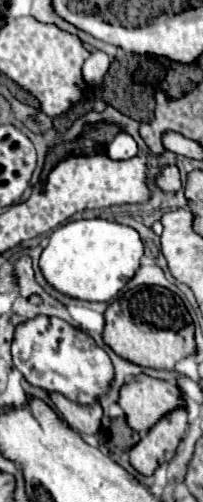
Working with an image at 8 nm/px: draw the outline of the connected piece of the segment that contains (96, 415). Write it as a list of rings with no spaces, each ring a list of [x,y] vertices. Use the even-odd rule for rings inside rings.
[[[58,392],[50,394],[50,398],[72,430],[76,430],[80,434],[98,434],[100,432],[100,428],[102,428],[102,408],[100,408],[100,404],[80,406],[80,404],[66,400]]]

